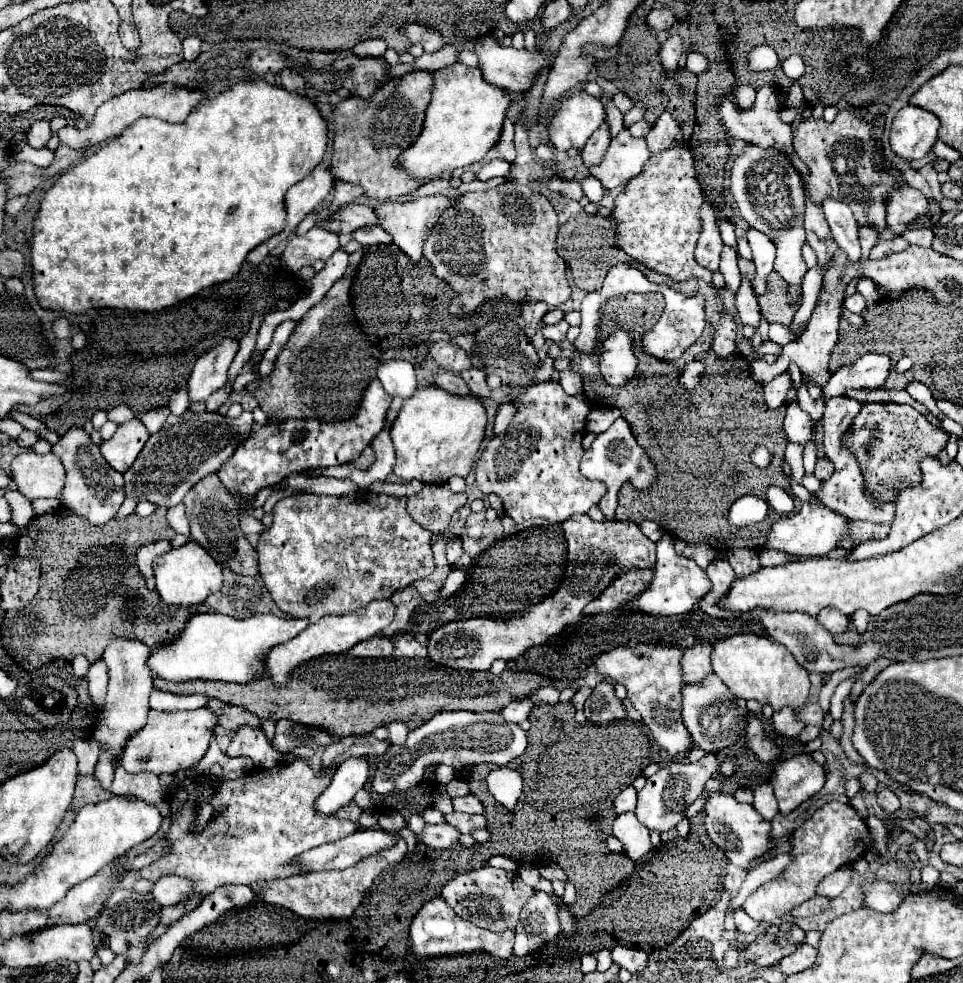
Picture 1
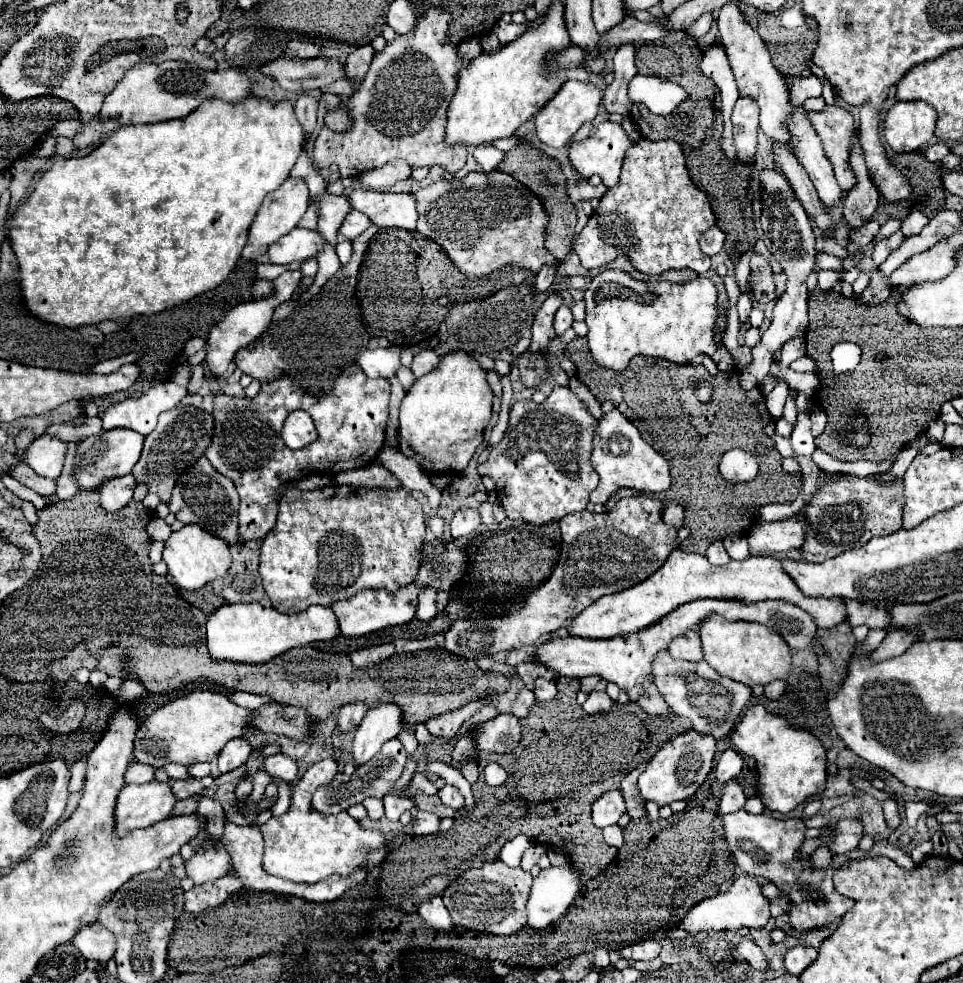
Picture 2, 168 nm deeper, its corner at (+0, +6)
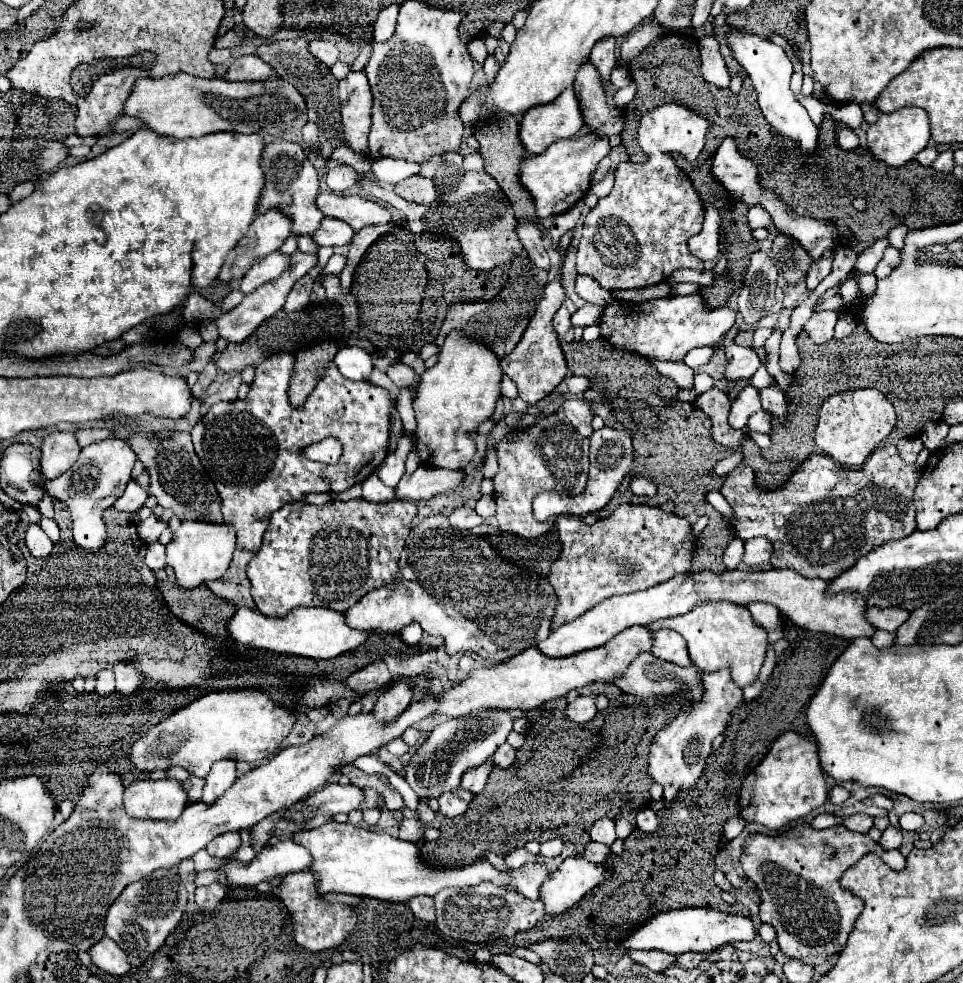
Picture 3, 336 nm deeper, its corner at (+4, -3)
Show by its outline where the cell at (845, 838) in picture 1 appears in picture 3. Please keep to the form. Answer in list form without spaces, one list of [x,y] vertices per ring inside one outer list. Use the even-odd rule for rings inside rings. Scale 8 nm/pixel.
[[[681,908],[659,912],[653,918],[645,920],[641,926],[633,928],[623,940],[621,946],[625,950],[663,950],[669,954],[683,954],[689,950],[695,952],[711,952],[727,942],[747,942],[755,938],[755,926],[751,918],[731,916],[725,912],[717,912],[711,908]]]

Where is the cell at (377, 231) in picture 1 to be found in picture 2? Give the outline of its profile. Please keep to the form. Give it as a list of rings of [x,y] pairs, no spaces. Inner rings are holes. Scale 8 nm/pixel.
[[[351,211],[351,213],[347,215],[347,221],[343,221],[339,233],[341,233],[345,239],[353,241],[353,239],[357,239],[369,225],[371,225],[371,221],[369,221],[369,217],[367,217],[365,213],[361,213],[361,211]]]

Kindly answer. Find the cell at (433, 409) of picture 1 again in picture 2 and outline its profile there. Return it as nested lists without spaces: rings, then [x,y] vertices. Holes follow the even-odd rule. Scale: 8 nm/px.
[[[453,351],[407,391],[401,403],[397,449],[415,459],[429,477],[463,473],[483,443],[483,429],[491,419],[491,399],[493,391],[487,385],[485,369],[467,353]]]

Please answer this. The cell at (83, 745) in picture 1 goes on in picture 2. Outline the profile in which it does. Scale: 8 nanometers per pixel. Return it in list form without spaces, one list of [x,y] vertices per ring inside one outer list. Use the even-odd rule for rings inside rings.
[[[79,759],[77,763],[71,765],[71,783],[69,783],[69,791],[79,791],[85,785],[85,759]]]

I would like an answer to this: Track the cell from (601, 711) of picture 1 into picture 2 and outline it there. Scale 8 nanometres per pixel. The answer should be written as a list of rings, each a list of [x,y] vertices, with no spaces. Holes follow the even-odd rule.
[[[593,691],[589,693],[587,701],[583,703],[585,713],[603,713],[613,707],[613,699],[605,691]]]

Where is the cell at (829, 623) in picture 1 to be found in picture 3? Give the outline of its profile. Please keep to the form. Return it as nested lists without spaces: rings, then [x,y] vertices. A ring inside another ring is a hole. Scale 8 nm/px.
[[[869,608],[865,618],[877,630],[895,632],[909,618],[909,610],[903,610],[903,608]]]

